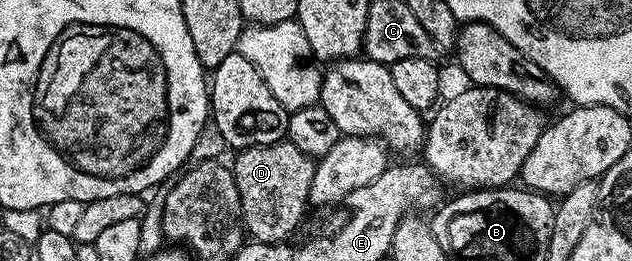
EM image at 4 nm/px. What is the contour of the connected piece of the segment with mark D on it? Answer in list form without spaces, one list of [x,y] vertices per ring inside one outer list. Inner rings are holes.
[[[284,138],[269,146],[253,146],[244,148],[233,163],[237,190],[241,198],[241,210],[243,211],[243,226],[249,233],[252,241],[260,244],[277,244],[288,239],[287,235],[303,220],[303,215],[309,209],[309,186],[313,186],[313,174],[316,161],[306,156],[291,141]]]

